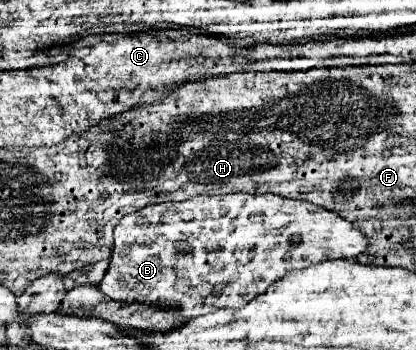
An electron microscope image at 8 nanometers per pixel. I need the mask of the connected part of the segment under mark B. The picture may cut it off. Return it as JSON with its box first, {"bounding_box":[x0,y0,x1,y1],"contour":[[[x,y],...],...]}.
{"bounding_box":[99,193,369,323],"contour":[[[233,193],[221,197],[195,195],[181,203],[149,205],[137,213],[125,215],[121,221],[133,221],[133,235],[131,223],[125,223],[125,231],[115,235],[111,265],[99,283],[99,289],[113,301],[147,303],[159,309],[179,309],[183,311],[183,319],[187,323],[215,309],[245,307],[253,297],[261,295],[271,283],[289,271],[327,259],[355,259],[369,249],[369,239],[357,229],[357,225],[345,221],[335,211],[271,193]]]}

